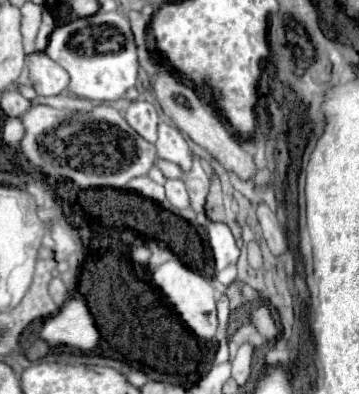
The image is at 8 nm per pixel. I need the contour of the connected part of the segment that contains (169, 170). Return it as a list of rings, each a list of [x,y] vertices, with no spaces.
[[[158,161],[158,167],[164,173],[164,177],[168,177],[168,179],[180,179],[182,177],[182,169],[170,161]]]

